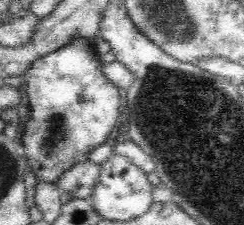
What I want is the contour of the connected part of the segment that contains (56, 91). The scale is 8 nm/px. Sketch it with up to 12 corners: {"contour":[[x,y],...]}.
{"contour":[[88,39],[34,60],[20,148],[54,183],[117,126]]}

